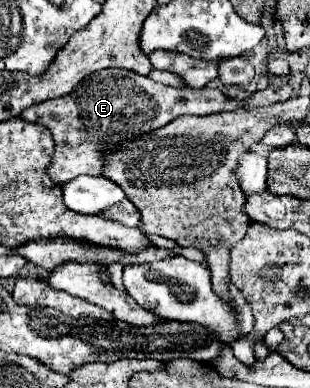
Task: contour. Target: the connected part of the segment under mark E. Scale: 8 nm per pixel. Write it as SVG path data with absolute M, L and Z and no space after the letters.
M107 68L97 72L77 86L77 92L61 96L57 100L45 100L33 104L21 112L21 118L27 122L43 124L51 130L55 140L55 152L47 166L47 174L55 184L65 184L81 174L103 176L103 156L115 152L127 142L149 134L181 114L215 114L215 112L233 112L241 108L237 100L213 88L171 88L159 82L153 82L149 76L139 76L121 68Z

